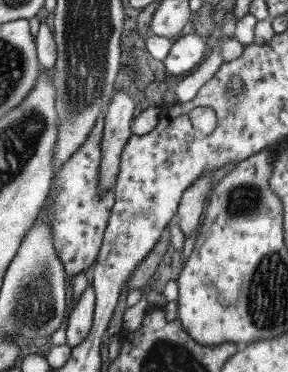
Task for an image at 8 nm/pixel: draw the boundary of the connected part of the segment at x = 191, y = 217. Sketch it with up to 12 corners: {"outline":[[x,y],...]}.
{"outline":[[213,173],[185,190],[176,218],[184,238],[199,228]]}

